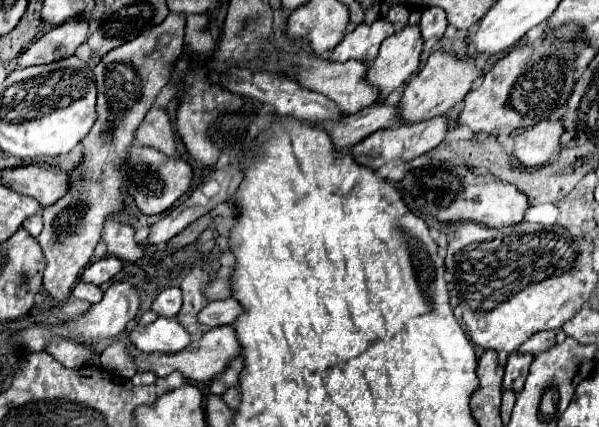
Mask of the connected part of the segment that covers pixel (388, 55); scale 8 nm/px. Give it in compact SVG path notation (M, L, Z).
M407 24L387 40L383 40L379 56L369 66L369 84L381 90L383 102L395 88L399 88L407 78L419 68L419 56L423 50L423 38L419 24Z

